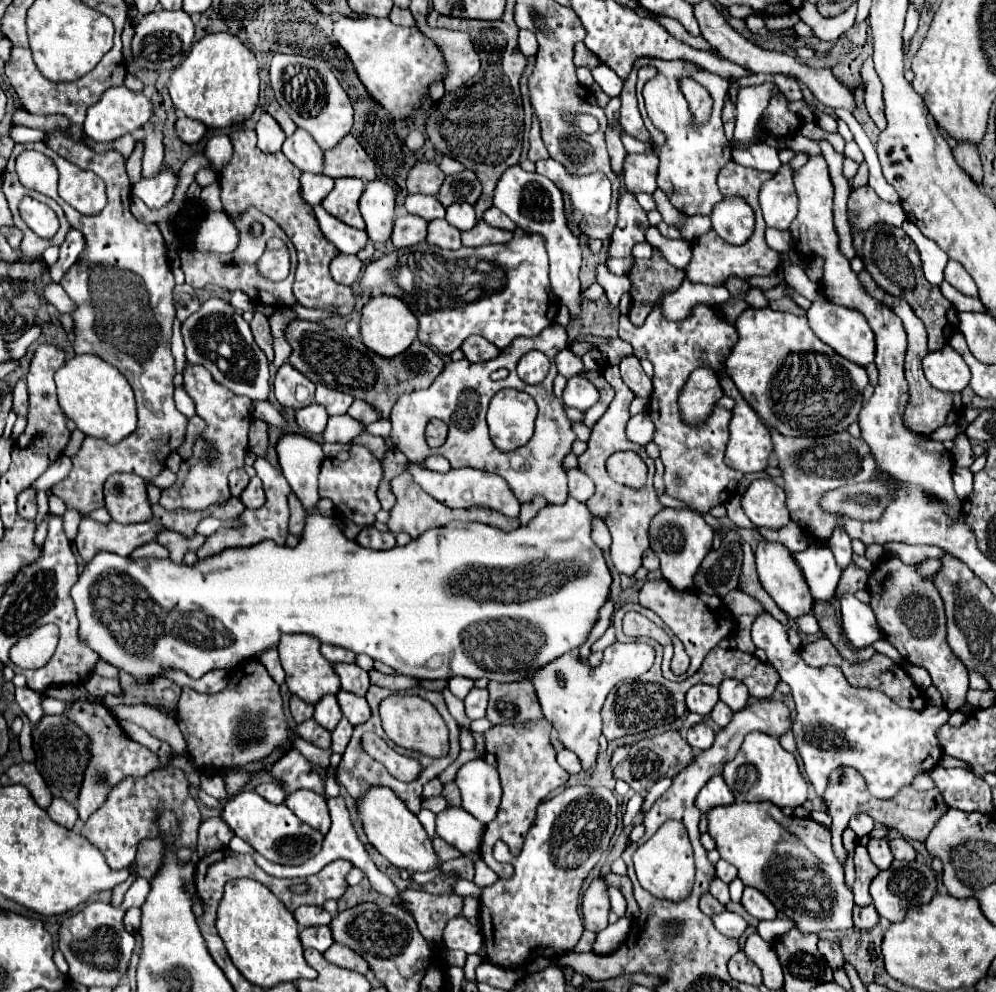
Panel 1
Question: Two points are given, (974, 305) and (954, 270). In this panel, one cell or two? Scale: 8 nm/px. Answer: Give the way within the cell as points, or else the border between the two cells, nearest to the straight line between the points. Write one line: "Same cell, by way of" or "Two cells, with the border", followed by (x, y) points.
Two cells, with the border (945, 280), (952, 287), (960, 291), (960, 293), (978, 298)

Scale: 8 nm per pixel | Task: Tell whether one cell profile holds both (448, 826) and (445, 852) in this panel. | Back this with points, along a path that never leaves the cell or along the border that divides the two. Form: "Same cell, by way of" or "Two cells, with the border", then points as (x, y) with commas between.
Two cells, with the border (437, 835), (438, 837), (441, 837), (444, 841), (448, 842), (450, 845), (456, 847), (456, 849), (458, 849), (458, 851), (461, 851), (464, 855)

